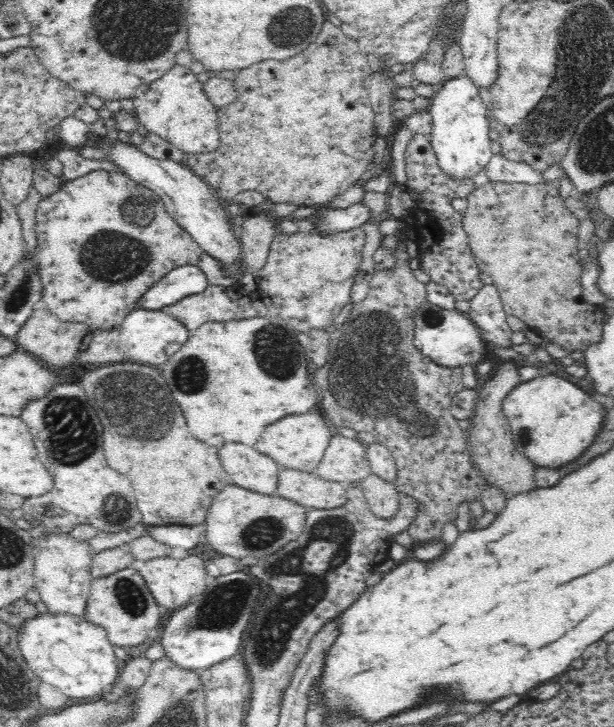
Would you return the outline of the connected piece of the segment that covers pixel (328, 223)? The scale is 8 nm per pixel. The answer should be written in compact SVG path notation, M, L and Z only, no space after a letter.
M360 202L345 209L322 209L314 220L314 228L322 234L334 234L364 226L370 220L370 208Z

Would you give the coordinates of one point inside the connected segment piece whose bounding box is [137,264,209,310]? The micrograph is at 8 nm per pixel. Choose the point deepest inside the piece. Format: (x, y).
(187, 280)

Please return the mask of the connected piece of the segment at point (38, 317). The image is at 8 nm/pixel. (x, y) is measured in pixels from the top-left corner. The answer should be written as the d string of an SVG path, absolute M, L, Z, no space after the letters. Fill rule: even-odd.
M42 306L37 307L30 319L20 328L14 340L18 349L34 355L44 364L52 368L68 368L77 361L80 350L84 347L89 337L88 323L64 322L57 318L52 311Z

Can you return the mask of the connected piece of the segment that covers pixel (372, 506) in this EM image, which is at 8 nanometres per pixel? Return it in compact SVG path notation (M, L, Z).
M370 473L361 482L366 502L372 515L380 518L392 518L399 512L401 496L395 484L374 473Z

